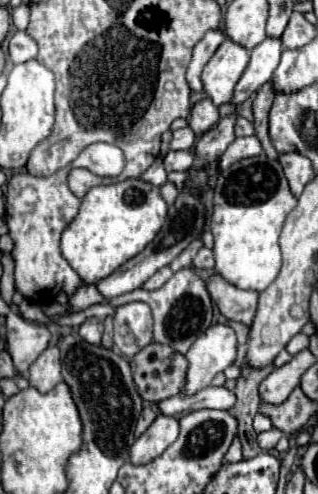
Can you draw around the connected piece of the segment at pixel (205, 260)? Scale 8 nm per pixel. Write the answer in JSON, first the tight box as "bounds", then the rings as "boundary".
{"bounds":[194,247,214,271],"boundary":[[[202,247],[202,249],[198,251],[198,255],[194,257],[194,267],[196,267],[196,269],[202,269],[202,271],[214,269],[214,257],[212,257],[212,251],[206,249],[206,247]]]}

